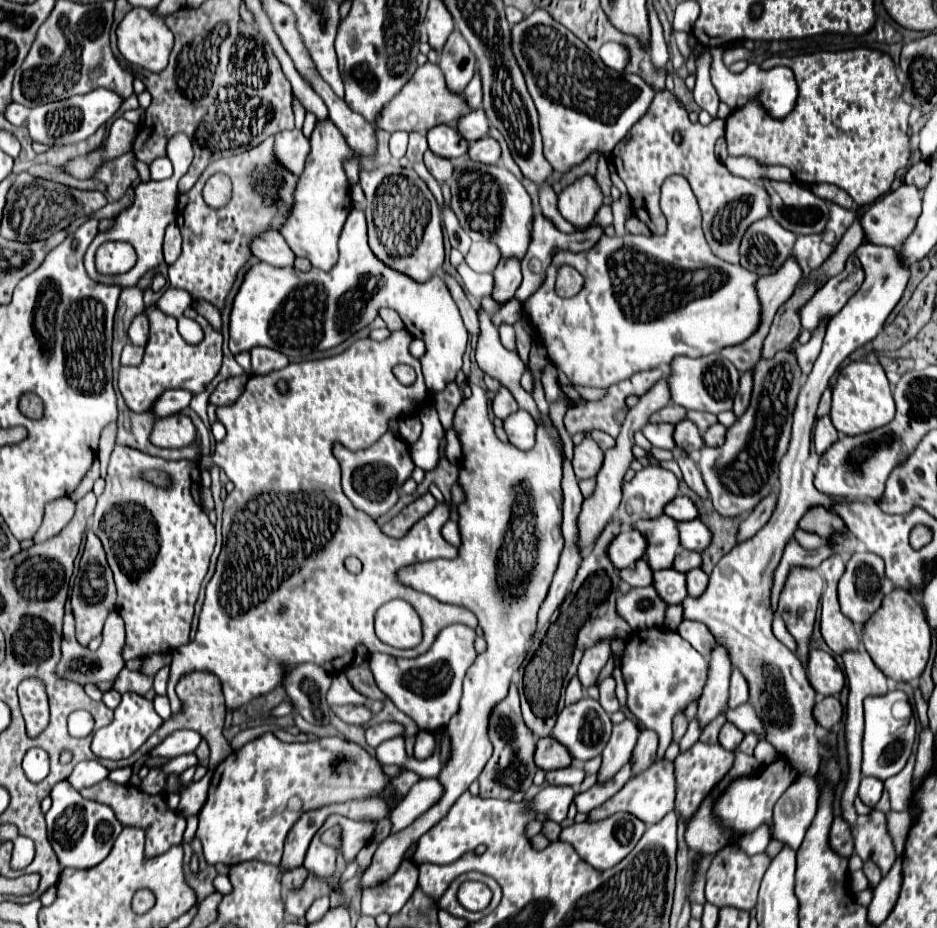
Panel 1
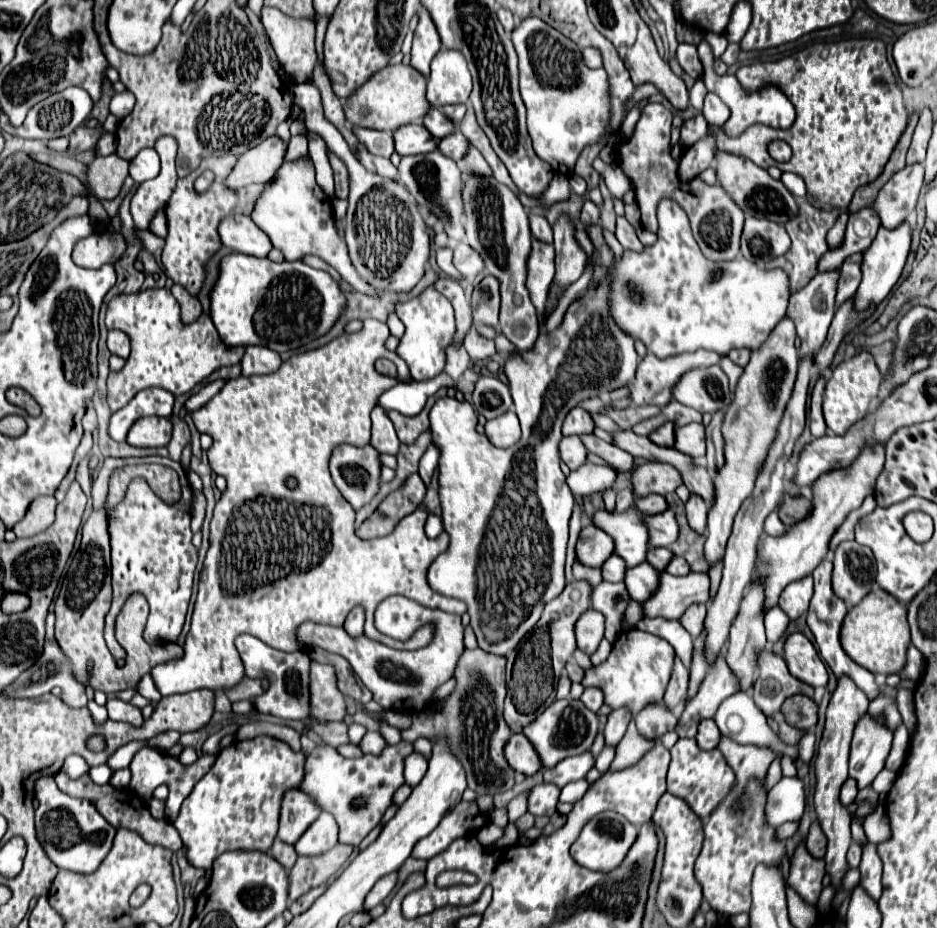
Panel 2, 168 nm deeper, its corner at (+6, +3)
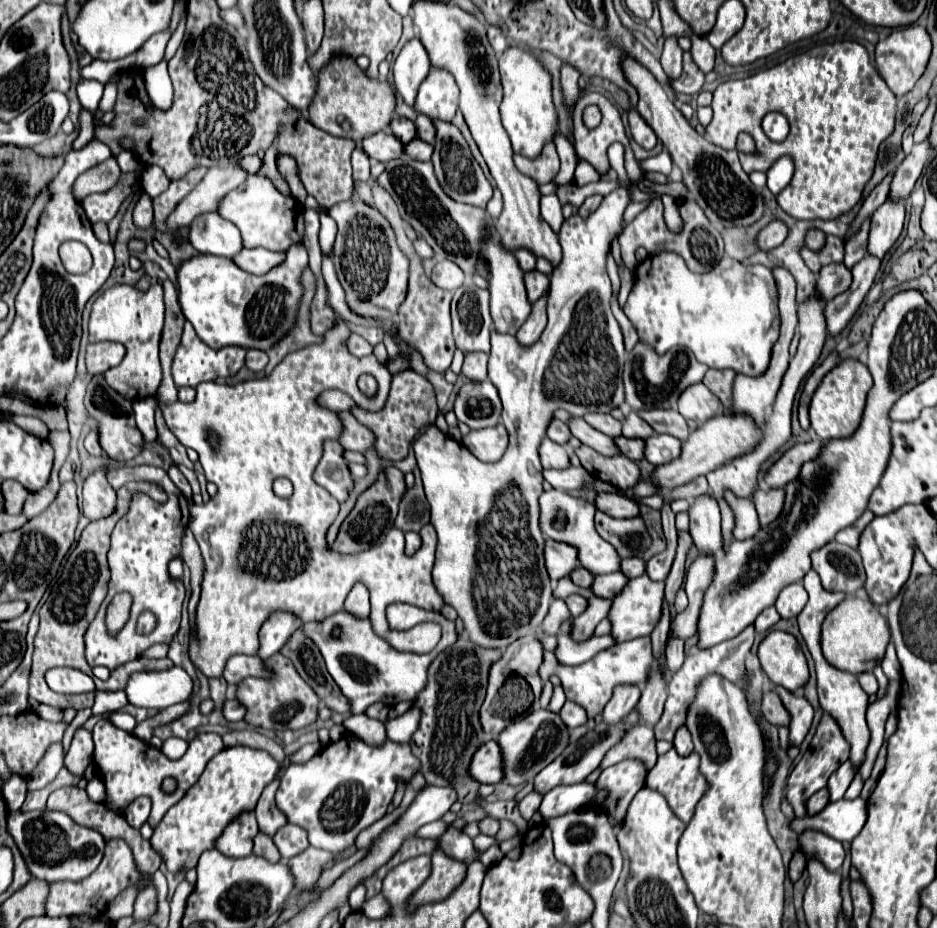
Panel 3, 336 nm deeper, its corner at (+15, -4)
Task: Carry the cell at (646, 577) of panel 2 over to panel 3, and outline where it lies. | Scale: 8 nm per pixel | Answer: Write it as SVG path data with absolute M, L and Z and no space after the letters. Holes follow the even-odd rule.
M613 572L613 574L601 574L593 578L591 590L595 596L603 596L603 598L613 598L617 596L617 592L621 592L621 588L627 584L625 576L621 576L621 572Z

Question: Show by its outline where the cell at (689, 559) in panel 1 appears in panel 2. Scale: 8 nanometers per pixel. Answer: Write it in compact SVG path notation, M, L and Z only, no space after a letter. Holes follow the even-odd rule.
M650 549L650 553L648 553L648 563L654 565L656 569L664 571L672 557L674 557L674 553L672 553L670 549Z

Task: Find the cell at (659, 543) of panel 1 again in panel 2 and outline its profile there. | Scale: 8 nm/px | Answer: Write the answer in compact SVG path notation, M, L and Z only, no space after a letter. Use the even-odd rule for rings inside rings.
M630 507L630 511L620 515L598 511L594 515L594 523L614 537L616 555L624 557L628 567L636 567L646 561L650 535L646 527L646 515L642 515L636 507Z

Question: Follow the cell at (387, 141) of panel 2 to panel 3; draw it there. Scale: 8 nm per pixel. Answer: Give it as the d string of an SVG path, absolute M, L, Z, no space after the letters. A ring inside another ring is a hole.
M355 148L351 162L353 162L353 188L355 188L357 182L367 182L371 178L369 176L369 158L365 158L365 152L361 152L361 148Z

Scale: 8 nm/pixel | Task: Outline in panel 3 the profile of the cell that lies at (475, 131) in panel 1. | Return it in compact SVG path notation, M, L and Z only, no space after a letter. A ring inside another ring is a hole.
M395 116L395 118L391 120L389 128L391 128L391 132L393 132L403 144L409 142L411 138L415 138L415 124L413 124L411 120L407 120L407 118Z

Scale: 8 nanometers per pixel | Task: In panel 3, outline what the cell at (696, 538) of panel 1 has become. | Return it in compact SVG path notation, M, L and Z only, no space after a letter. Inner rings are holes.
M603 512L595 514L595 528L599 536L609 542L621 558L629 558L633 554L641 554L651 544L651 536L639 516L635 518L611 518Z

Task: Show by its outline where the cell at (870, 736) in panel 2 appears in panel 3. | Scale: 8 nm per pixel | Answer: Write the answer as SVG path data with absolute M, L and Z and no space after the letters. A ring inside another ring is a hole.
M845 762L837 772L831 774L829 782L827 782L827 790L829 790L829 802L835 802L835 800L841 800L843 794L845 794L845 788L849 786L849 780L853 780L855 772L853 772L853 766L849 762Z

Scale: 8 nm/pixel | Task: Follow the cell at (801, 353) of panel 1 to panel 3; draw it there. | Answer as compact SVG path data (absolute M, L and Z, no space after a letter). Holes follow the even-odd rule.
M843 262L827 264L821 268L817 288L821 288L821 296L825 296L825 300L833 300L849 286L851 286L851 270L847 270Z

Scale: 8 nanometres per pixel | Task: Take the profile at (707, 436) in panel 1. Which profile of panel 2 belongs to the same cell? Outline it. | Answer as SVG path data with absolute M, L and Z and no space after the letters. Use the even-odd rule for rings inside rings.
M690 423L686 427L678 427L674 447L700 461L706 455L706 427L702 423Z

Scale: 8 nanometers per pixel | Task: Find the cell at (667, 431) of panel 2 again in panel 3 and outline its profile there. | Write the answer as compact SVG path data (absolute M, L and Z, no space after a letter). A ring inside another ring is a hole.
M617 436L617 438L613 438L613 442L615 442L617 450L619 450L623 456L627 456L627 458L631 458L631 460L635 460L635 462L643 460L643 452L641 452L643 442L641 442L641 440L631 440L631 438L625 438L625 436Z

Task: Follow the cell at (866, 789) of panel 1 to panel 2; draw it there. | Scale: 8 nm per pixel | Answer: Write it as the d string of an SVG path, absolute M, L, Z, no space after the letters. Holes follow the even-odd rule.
M848 779L848 781L842 785L842 791L840 791L840 801L842 801L842 805L854 803L856 795L858 795L858 783L856 783L854 779Z

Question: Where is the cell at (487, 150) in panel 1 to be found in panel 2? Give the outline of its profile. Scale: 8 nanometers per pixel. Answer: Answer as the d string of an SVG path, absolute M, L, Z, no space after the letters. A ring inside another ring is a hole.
M456 131L450 137L444 137L438 147L446 157L452 157L454 161L462 161L466 157L466 153L468 153L470 141L460 131Z

